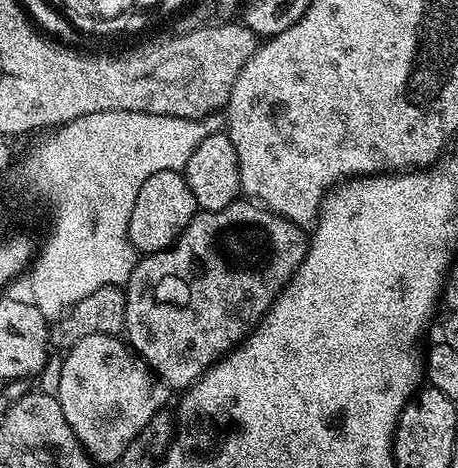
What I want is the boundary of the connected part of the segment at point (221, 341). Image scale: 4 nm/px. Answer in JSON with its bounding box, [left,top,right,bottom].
[124,199,308,391]

